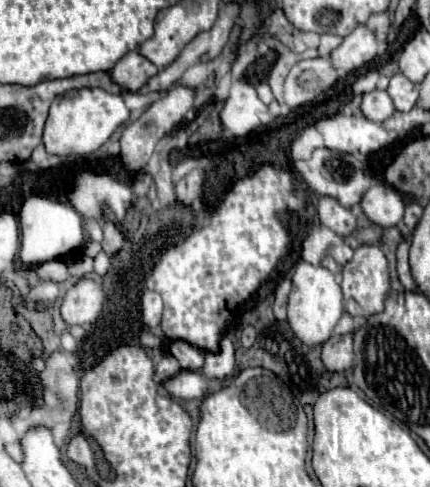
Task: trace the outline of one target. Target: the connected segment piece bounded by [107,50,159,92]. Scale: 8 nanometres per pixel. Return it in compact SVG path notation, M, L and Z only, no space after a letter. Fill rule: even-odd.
M133 50L131 54L125 54L107 74L115 84L121 86L123 92L139 92L157 72L159 70L147 58Z

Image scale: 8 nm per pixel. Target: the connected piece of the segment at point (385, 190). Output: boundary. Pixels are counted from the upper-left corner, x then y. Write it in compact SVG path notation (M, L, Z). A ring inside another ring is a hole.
M375 182L363 194L361 208L377 226L397 226L403 220L403 200L387 182Z

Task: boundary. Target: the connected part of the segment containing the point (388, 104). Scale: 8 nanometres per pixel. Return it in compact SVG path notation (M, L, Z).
M373 90L369 94L363 94L363 102L361 102L361 112L367 120L373 120L373 122L383 122L387 120L389 116L393 116L395 112L395 106L389 98L387 92L383 90Z

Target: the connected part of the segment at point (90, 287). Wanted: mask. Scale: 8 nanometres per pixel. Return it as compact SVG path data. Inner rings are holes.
M81 278L63 296L61 316L73 324L93 324L103 308L103 290L95 280Z

